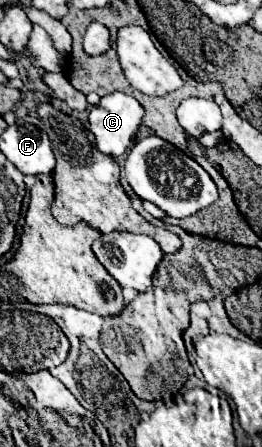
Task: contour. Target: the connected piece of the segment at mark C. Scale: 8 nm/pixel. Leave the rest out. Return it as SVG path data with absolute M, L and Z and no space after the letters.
M114 92L114 94L108 94L104 98L100 98L100 102L96 106L92 106L90 110L90 116L88 116L88 130L94 134L96 138L96 148L106 154L106 156L112 156L112 158L118 158L122 154L126 154L130 150L130 146L134 144L134 138L136 138L136 132L140 128L140 122L142 122L142 116L144 116L144 108L140 106L140 102L124 92Z

